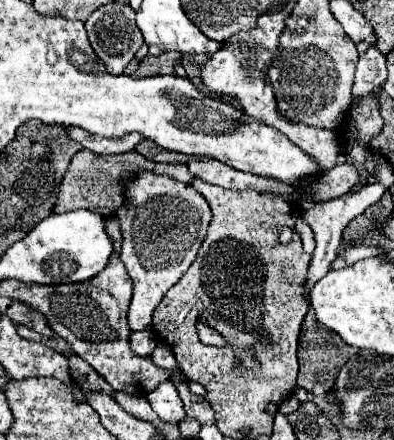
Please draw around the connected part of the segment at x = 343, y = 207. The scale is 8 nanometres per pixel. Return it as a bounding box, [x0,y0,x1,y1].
[303,190,369,296]

